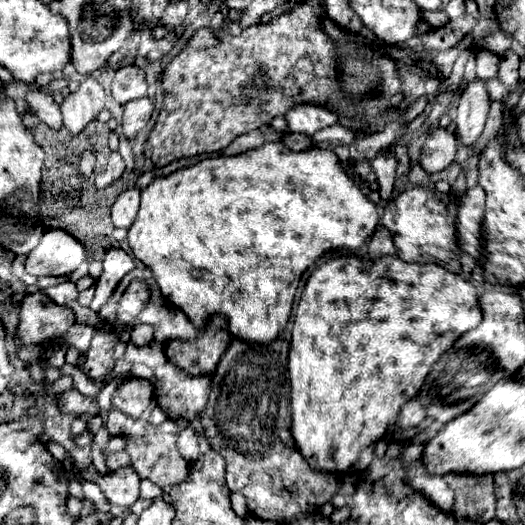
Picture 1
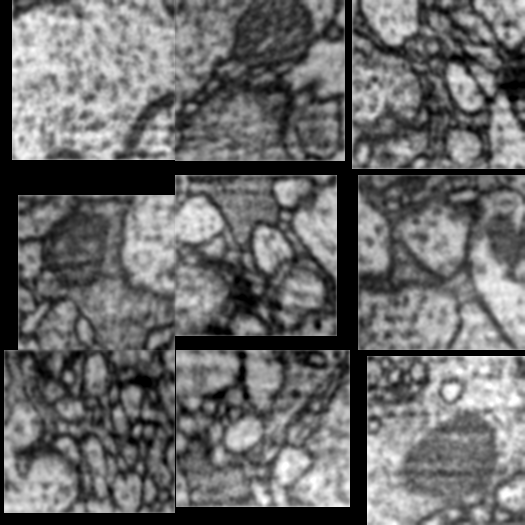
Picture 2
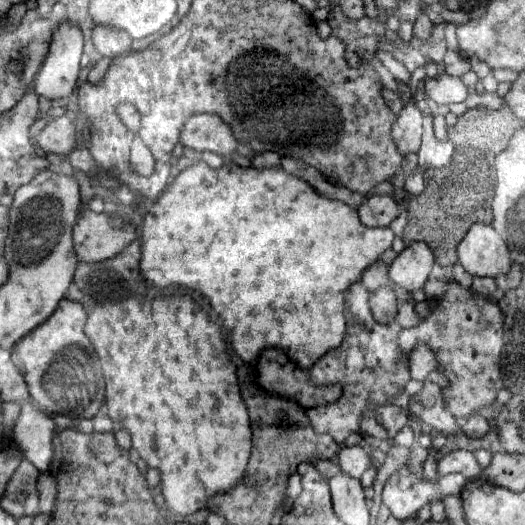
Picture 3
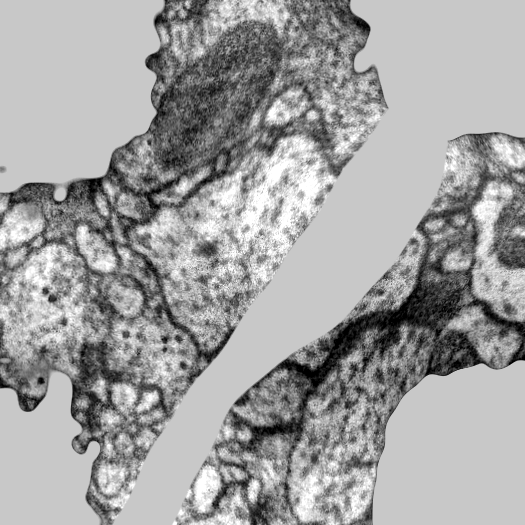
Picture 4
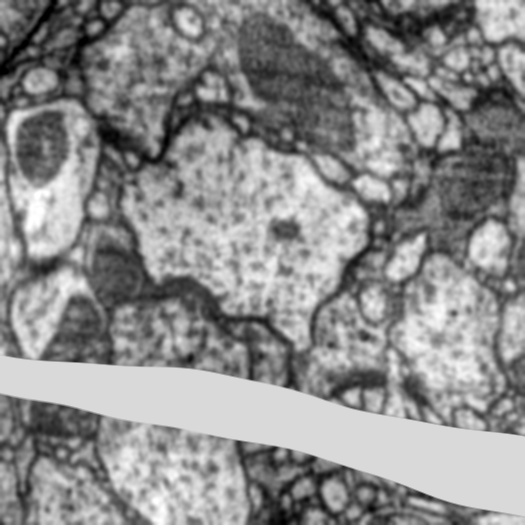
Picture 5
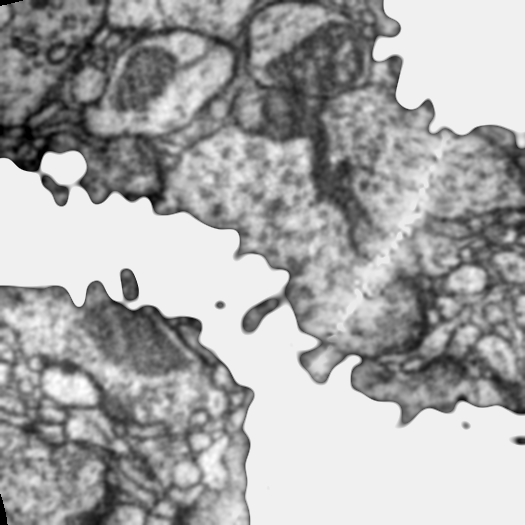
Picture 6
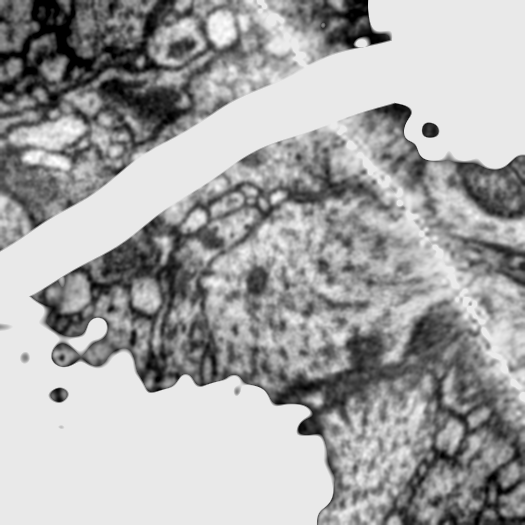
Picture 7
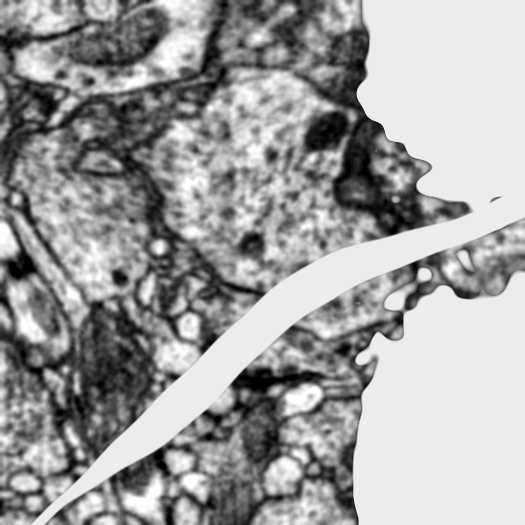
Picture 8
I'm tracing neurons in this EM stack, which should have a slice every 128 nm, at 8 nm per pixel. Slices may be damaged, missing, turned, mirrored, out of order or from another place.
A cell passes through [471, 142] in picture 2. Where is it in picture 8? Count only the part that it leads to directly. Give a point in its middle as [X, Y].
[99, 4]

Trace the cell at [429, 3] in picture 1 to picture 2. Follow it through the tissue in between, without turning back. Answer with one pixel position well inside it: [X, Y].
[437, 22]

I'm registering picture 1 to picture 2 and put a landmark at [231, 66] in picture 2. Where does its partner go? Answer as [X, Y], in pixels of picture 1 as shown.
[412, 411]

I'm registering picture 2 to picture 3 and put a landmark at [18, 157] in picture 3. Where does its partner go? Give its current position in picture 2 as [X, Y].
[513, 161]

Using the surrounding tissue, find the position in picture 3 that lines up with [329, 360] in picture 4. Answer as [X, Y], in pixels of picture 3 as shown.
[221, 341]

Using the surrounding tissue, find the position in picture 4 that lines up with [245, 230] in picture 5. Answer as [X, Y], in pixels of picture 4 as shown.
[248, 242]

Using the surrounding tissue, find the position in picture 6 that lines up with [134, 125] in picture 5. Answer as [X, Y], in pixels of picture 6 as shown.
[138, 168]

